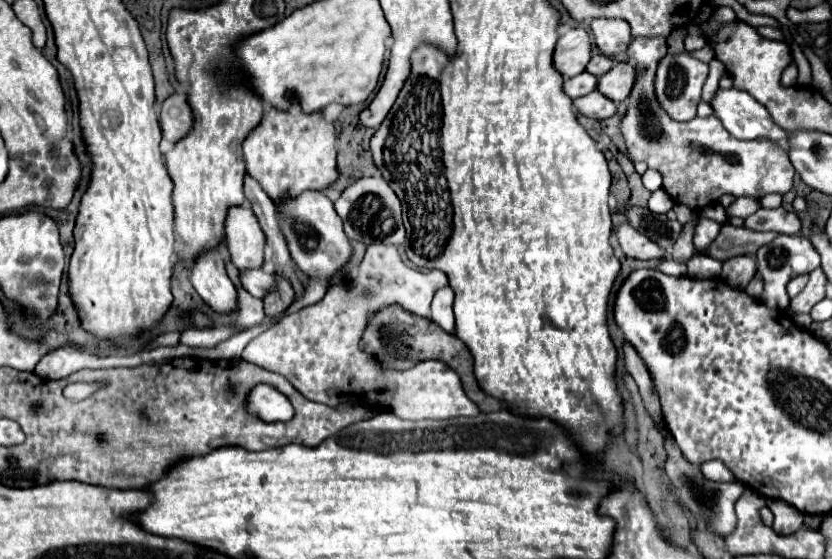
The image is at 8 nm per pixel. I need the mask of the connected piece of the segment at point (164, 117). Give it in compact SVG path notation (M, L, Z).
M173 93L163 101L161 107L161 129L163 129L163 137L171 143L183 139L191 127L193 127L193 115L189 111L187 105L187 95L183 93Z

